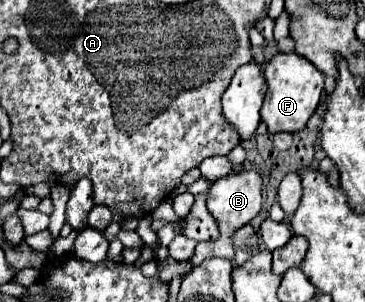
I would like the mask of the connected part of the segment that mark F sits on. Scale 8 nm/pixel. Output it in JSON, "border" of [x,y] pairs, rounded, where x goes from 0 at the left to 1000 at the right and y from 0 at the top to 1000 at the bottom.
{"border":[[[759,175],[726,222],[726,262],[737,295],[715,354],[715,401],[737,421],[737,440],[825,434],[879,341],[885,242],[814,175]]]}

